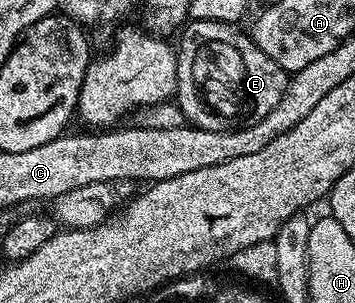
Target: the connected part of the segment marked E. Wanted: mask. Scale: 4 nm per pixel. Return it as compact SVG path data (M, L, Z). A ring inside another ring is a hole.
M195 19L186 22L180 32L182 35L177 55L175 103L181 106L182 113L189 118L186 120L192 126L212 131L234 131L236 127L246 127L255 121L263 121L263 117L267 117L267 113L271 113L271 109L279 105L279 97L283 97L290 76L248 34L237 39L237 30L232 23Z

